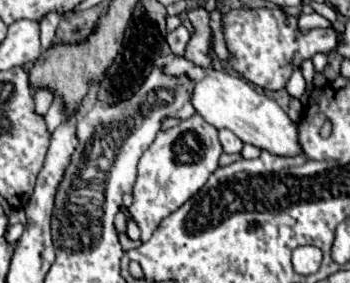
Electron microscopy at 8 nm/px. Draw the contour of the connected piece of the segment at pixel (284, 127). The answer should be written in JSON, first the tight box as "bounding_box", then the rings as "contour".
{"bounding_box":[153,53,301,155],"contour":[[[173,53],[159,55],[153,61],[153,67],[163,69],[163,73],[169,77],[189,77],[193,81],[191,103],[195,111],[213,127],[217,129],[227,127],[243,143],[251,143],[275,155],[297,155],[301,151],[297,143],[297,125],[287,117],[287,113],[275,101],[271,101],[263,93],[257,93],[245,79],[213,67],[195,65],[193,61]]]}

